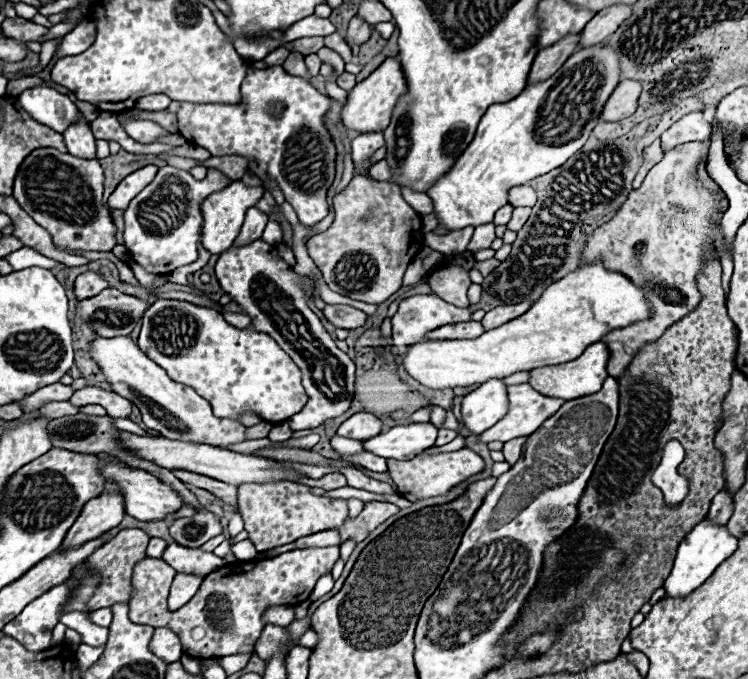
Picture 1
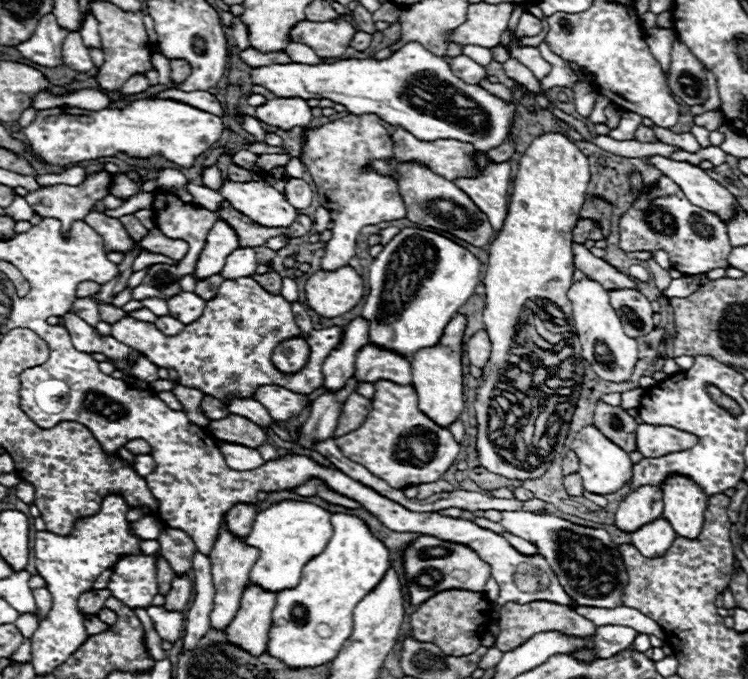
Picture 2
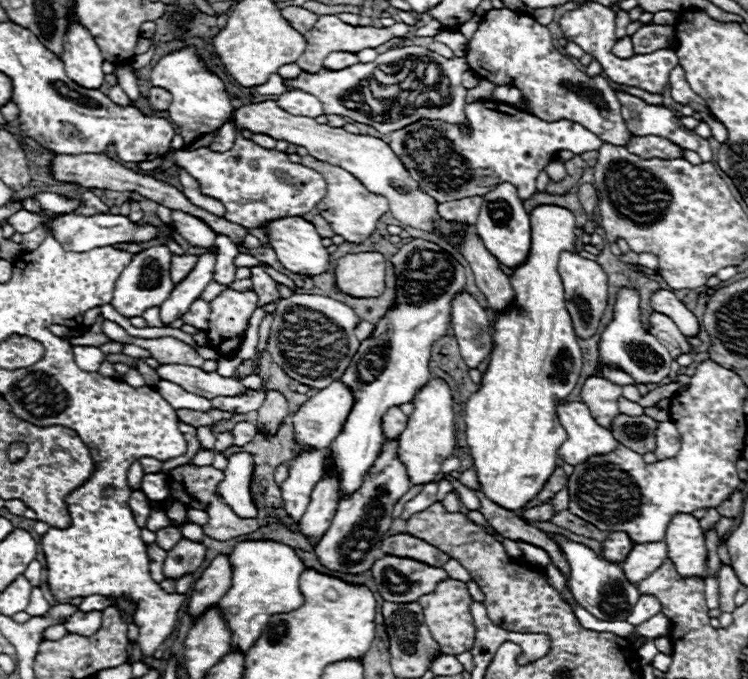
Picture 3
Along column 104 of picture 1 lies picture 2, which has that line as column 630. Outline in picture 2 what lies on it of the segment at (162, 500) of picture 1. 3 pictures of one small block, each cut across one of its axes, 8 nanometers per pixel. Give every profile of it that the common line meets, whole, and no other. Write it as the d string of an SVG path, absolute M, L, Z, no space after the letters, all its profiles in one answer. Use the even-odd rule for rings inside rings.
M584 426L576 434L570 448L576 452L576 456L580 460L578 474L582 476L584 490L588 490L592 494L614 494L632 478L630 456L622 448L612 444L604 434L600 434L600 430L596 426Z

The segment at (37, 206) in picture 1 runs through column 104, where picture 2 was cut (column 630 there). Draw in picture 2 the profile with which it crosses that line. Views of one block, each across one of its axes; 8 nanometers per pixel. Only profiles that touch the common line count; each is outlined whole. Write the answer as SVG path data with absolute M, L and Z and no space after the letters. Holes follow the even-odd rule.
M632 176L632 186L638 192L632 208L620 220L620 248L624 252L638 252L638 250L664 250L670 254L672 266L680 264L682 274L702 274L716 268L728 268L728 256L732 252L732 244L728 238L726 224L712 212L694 206L678 184L670 178L658 178L660 188L652 190L652 196L646 196L640 176Z

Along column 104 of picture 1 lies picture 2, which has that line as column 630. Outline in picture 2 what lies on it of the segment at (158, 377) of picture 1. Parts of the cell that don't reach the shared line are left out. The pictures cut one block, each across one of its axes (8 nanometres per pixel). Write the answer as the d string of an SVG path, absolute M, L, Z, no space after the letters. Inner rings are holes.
M584 278L580 282L574 282L568 290L568 298L572 302L574 312L574 328L576 336L582 346L582 358L592 366L596 376L610 382L626 382L634 366L638 362L638 344L634 338L626 336L622 330L622 322L616 316L616 310L610 306L608 290L604 290L598 282ZM596 346L604 346L604 352L596 352Z

